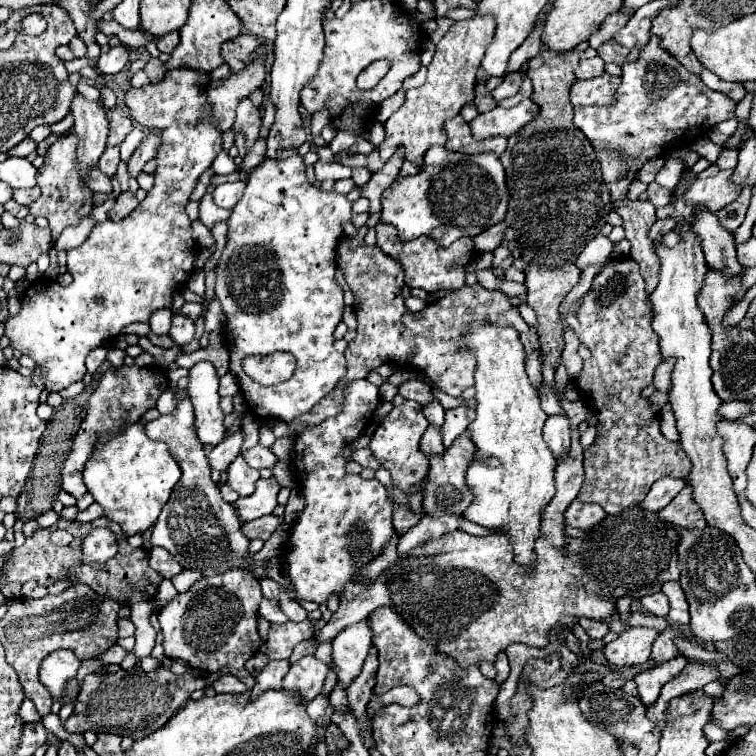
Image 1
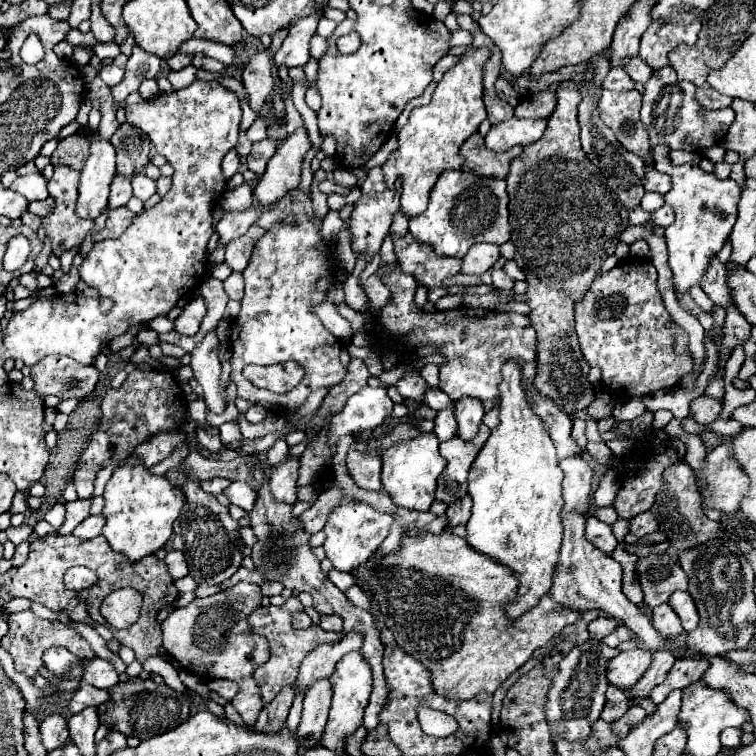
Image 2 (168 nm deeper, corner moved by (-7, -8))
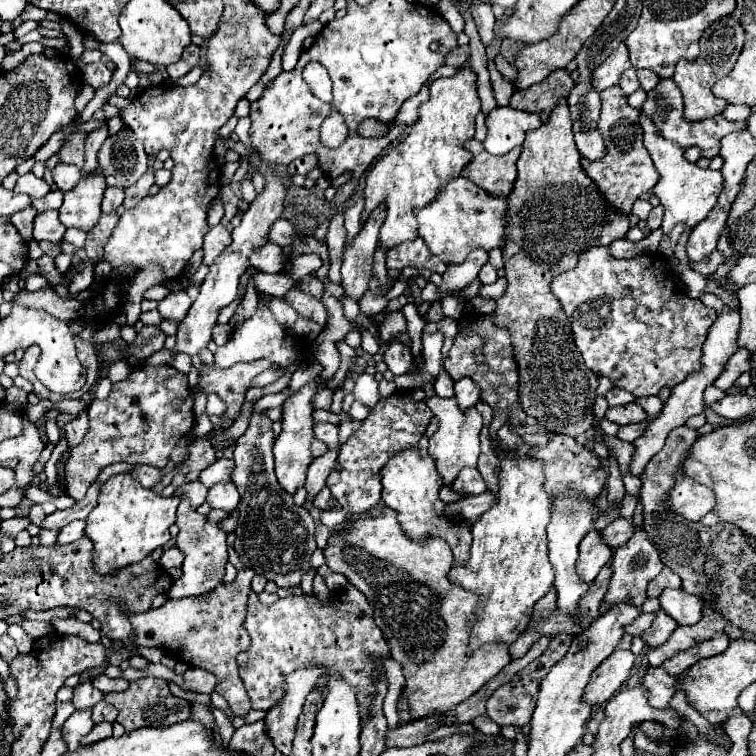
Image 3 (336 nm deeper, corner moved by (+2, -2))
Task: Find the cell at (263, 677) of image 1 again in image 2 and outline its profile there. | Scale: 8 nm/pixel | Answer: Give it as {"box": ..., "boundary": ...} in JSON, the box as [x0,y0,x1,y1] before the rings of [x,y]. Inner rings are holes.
{"box":[252,686,294,734],"boundary":[[[284,686],[282,692],[274,698],[274,702],[260,712],[258,722],[252,726],[254,732],[264,732],[264,734],[280,732],[282,726],[286,726],[286,718],[288,718],[292,700],[294,700],[292,686]]]}

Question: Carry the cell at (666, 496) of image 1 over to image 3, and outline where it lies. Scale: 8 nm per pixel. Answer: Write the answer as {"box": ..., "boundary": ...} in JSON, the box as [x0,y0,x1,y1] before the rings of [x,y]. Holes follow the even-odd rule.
{"box":[601,518,635,548],"boundary":[[[617,518],[605,530],[601,530],[601,536],[605,544],[609,544],[611,548],[617,548],[619,544],[625,544],[631,538],[633,530],[635,530],[633,518]]]}

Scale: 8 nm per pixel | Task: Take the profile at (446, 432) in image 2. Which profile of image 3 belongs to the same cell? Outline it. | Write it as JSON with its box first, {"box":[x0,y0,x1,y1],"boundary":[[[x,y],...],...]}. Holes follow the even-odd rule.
{"box":[435,370,453,398],"boundary":[[[441,370],[441,374],[435,380],[435,394],[439,398],[451,398],[453,396],[453,382],[449,380],[449,374]]]}

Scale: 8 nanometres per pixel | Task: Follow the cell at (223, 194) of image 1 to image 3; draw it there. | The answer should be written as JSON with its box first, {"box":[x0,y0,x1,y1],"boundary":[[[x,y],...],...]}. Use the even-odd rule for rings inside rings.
{"box":[203,224,231,266],"boundary":[[[223,224],[211,226],[209,232],[205,234],[205,242],[203,242],[203,252],[205,252],[203,264],[211,266],[211,262],[229,246],[229,242],[231,242],[231,234]]]}

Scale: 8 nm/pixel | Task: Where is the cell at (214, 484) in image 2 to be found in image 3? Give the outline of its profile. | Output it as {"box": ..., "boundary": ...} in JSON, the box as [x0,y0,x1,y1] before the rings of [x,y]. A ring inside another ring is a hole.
{"box":[177,480,209,508],"boundary":[[[195,480],[195,482],[185,482],[181,488],[177,488],[177,494],[185,494],[191,500],[191,506],[193,508],[199,508],[205,502],[207,490],[209,488],[203,486],[201,480]]]}

